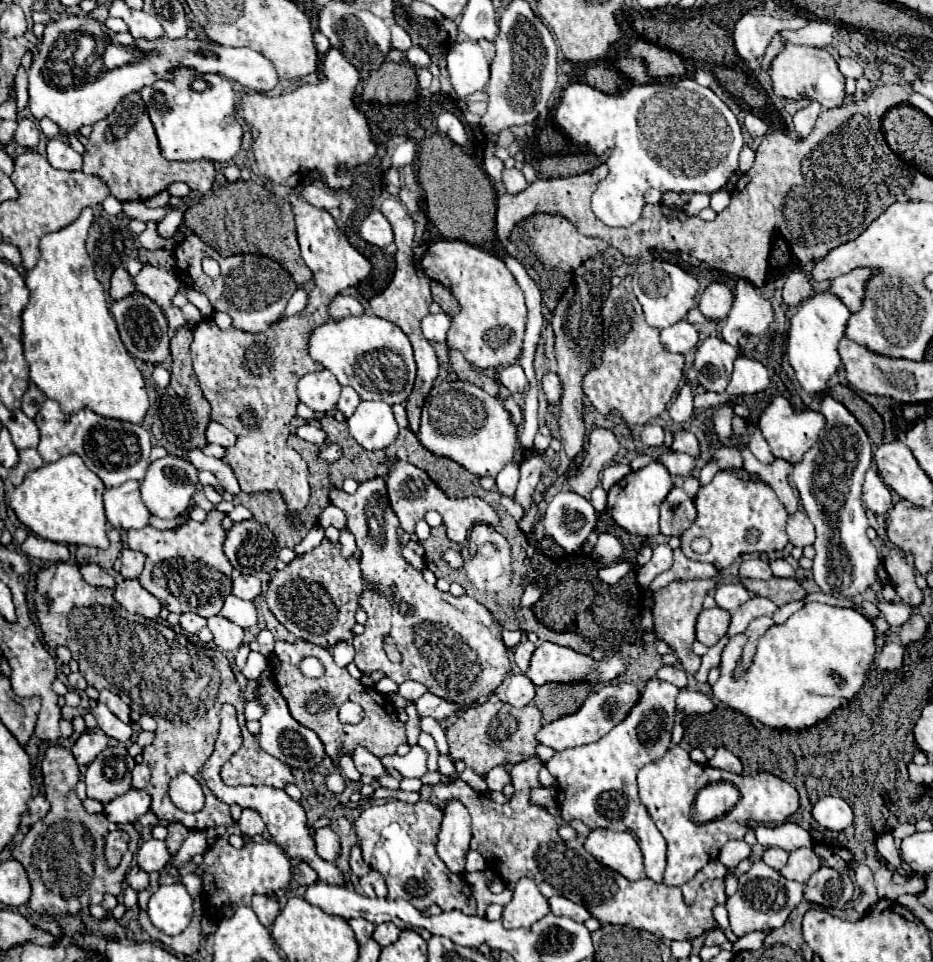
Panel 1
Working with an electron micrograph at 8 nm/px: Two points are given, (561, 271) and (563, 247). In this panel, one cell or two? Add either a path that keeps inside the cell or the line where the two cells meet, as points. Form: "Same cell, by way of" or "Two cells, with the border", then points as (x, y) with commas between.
Same cell, by way of (566, 259)

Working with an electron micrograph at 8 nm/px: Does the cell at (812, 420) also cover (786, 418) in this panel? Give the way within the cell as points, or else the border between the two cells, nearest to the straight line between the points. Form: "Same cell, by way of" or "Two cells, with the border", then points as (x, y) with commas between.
Same cell, by way of (797, 423)

